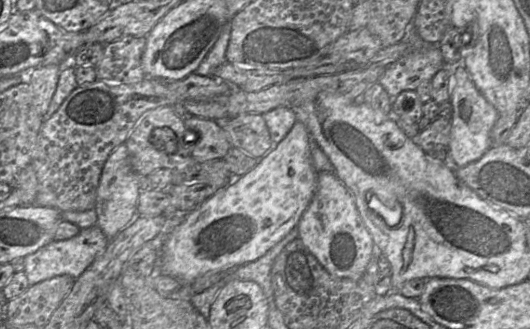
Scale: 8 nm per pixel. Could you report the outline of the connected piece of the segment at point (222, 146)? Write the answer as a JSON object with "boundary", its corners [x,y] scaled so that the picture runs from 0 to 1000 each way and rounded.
{"boundary":[[[374,353],[347,359],[349,386],[372,404],[374,422],[360,477],[375,489],[417,486],[436,438],[421,389],[406,368]]]}

